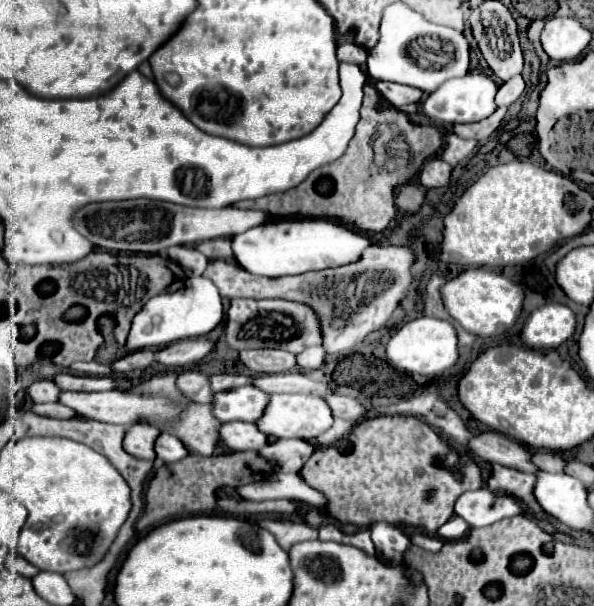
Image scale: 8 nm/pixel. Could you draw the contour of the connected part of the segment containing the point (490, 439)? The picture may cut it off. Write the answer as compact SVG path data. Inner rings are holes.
M484 431L480 435L474 435L468 445L470 453L478 455L482 461L500 463L506 467L514 467L526 473L536 473L538 469L530 461L530 451L524 449L518 441L496 433L496 431Z

